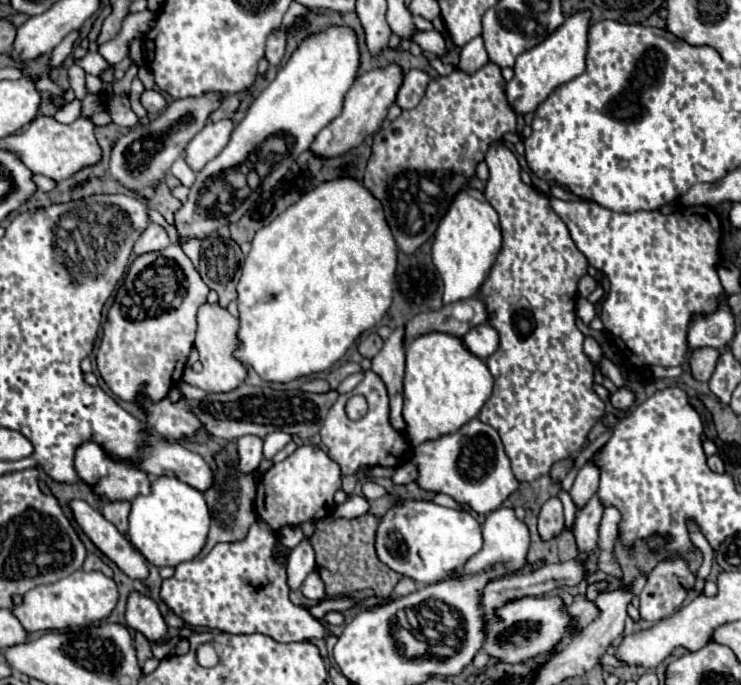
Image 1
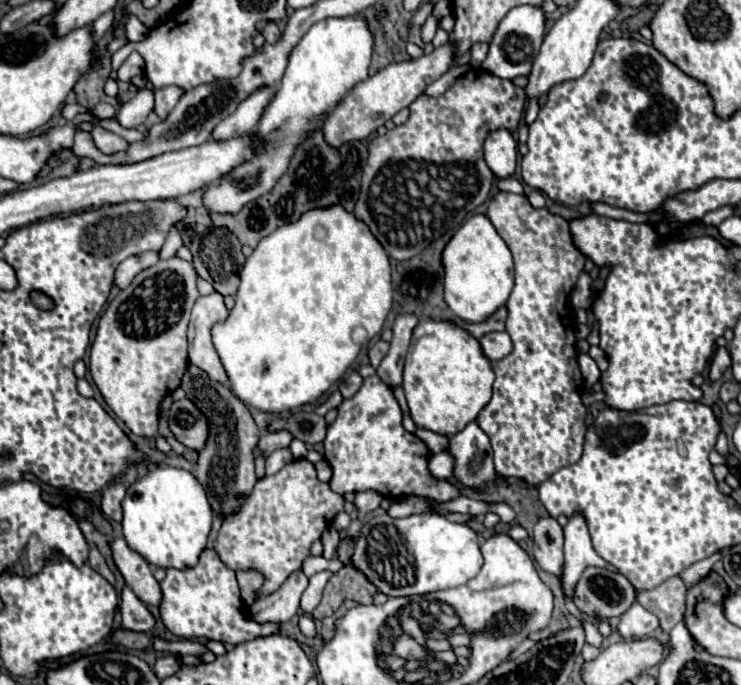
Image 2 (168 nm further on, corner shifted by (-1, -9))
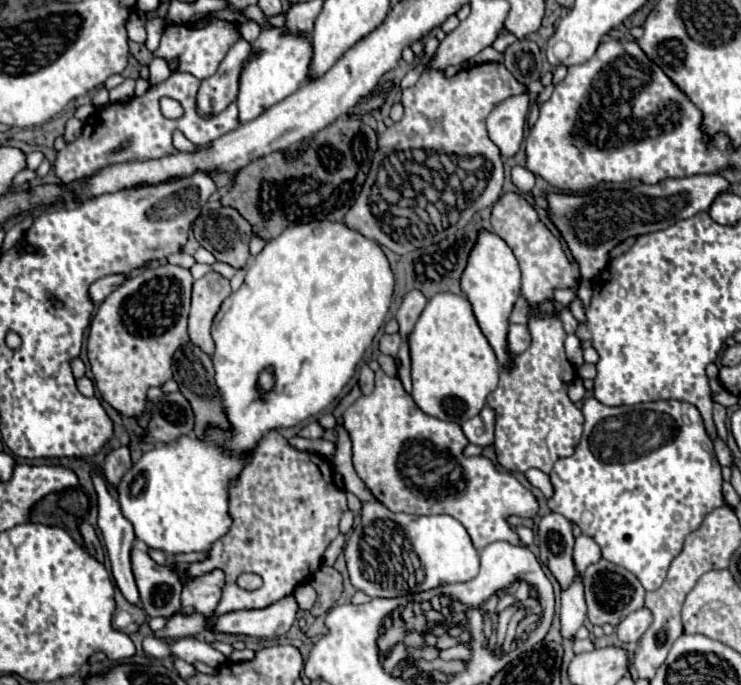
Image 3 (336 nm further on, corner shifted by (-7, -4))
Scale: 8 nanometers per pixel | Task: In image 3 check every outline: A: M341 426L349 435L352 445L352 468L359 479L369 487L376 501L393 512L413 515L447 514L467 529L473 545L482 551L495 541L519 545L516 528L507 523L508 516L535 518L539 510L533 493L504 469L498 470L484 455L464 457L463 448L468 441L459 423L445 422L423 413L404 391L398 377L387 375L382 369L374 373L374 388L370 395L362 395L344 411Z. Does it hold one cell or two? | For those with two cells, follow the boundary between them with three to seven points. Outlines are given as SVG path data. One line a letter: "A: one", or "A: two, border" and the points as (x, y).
A: one

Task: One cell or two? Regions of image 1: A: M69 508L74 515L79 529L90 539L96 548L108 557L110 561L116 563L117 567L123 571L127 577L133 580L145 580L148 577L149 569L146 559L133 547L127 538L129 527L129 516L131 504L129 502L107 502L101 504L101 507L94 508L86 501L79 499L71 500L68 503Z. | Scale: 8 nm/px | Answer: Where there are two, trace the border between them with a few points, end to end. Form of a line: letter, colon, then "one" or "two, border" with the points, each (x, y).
A: two, border (99, 508), (99, 512), (119, 532), (126, 536)

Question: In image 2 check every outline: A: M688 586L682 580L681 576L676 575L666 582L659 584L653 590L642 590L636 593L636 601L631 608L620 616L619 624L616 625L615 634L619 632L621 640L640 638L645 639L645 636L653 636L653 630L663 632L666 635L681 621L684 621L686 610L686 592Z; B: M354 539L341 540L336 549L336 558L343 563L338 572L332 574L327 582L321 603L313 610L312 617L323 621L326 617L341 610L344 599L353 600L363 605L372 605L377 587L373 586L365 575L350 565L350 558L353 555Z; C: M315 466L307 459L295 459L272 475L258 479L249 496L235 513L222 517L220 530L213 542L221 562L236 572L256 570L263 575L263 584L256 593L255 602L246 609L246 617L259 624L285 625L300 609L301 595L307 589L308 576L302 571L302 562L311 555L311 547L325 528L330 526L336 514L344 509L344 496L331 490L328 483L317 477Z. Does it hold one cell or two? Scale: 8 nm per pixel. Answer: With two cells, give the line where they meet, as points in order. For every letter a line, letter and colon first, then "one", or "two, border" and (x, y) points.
A: two, border (636, 601), (658, 619), (659, 631)
B: one
C: two, border (301, 569), (293, 572), (274, 591), (256, 599)

